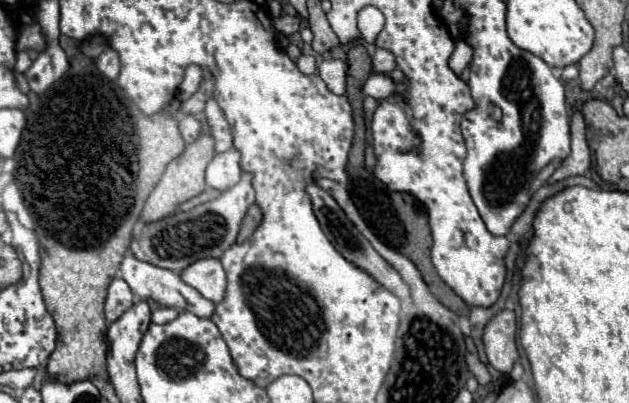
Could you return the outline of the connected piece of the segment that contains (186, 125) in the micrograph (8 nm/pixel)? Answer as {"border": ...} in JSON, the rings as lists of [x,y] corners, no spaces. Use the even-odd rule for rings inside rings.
{"border":[[[187,114],[187,116],[183,116],[183,118],[179,120],[179,132],[181,132],[183,140],[185,140],[187,144],[191,144],[191,142],[195,142],[195,140],[199,138],[201,122],[199,122],[195,116]]]}

